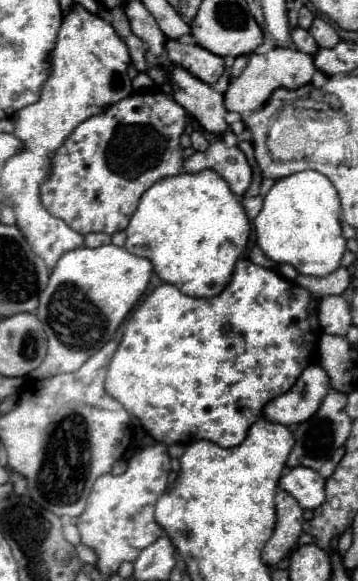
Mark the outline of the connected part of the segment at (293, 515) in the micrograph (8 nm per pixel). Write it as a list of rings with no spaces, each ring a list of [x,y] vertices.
[[[278,491],[276,493],[276,529],[262,551],[262,561],[266,565],[276,565],[278,561],[282,561],[286,553],[296,545],[300,533],[302,533],[302,509],[298,501],[290,493]]]

